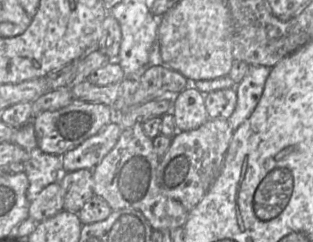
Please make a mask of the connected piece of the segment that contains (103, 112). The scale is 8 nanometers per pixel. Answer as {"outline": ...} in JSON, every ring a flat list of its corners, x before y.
{"outline":[[73,101,70,105,55,110,44,111,32,119,37,137,38,149,41,152,62,156,97,134,104,126,115,118,115,113,107,105]]}

